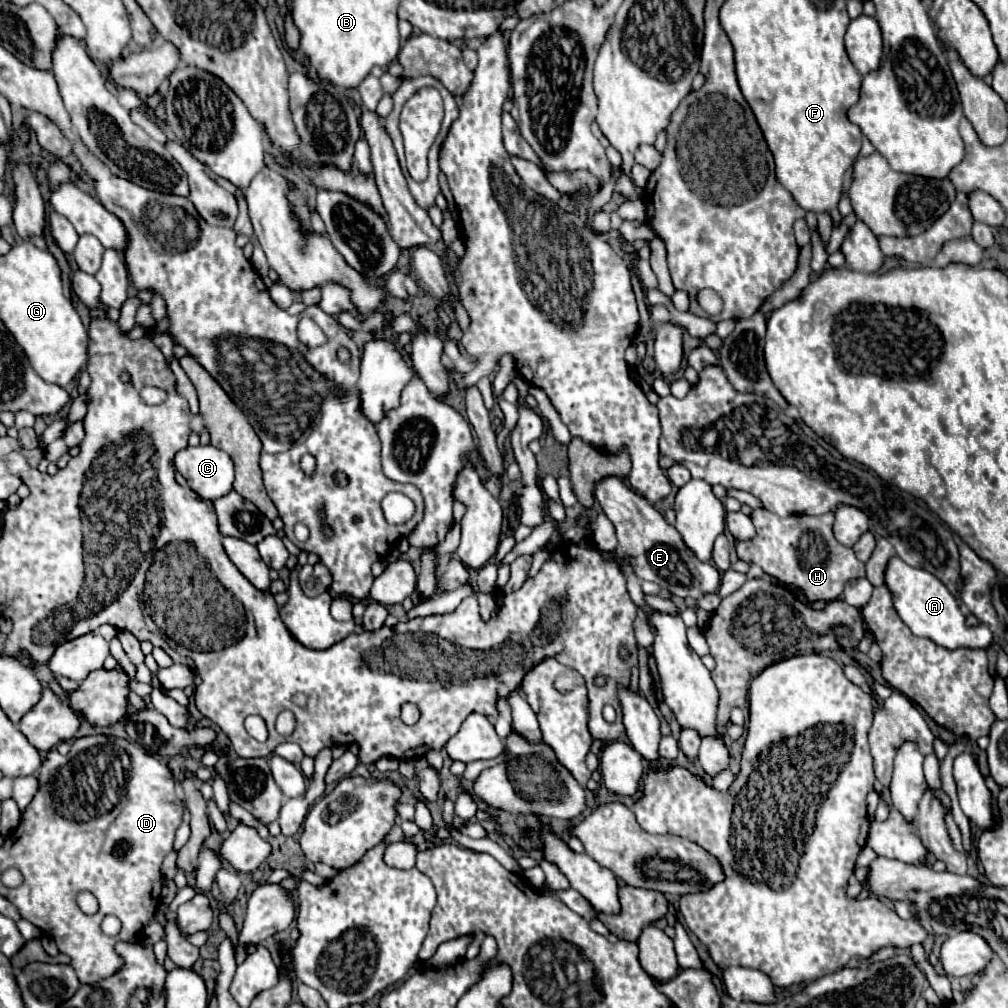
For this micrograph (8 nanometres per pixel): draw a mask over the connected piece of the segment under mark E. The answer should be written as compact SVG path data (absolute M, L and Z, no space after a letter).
M606 476L596 482L594 496L606 516L614 522L620 550L632 560L638 578L656 582L680 598L704 596L720 588L720 572L716 566L698 560L696 554L684 544L680 532L670 522L666 522L664 514L660 514L642 494L628 488L620 476Z

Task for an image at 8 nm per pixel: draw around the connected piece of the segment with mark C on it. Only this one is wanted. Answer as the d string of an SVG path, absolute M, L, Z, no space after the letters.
M186 446L174 456L176 472L180 472L188 486L204 500L220 498L232 490L234 464L230 456L212 446Z

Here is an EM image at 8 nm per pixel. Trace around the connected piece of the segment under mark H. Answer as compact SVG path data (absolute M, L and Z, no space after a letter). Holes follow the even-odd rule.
M758 508L754 510L752 520L756 526L756 538L750 542L738 542L738 558L748 564L758 564L768 576L776 578L778 584L794 590L806 604L814 604L818 600L838 600L846 582L866 576L866 568L862 562L858 562L854 550L842 546L834 538L832 512L822 516L780 518L764 508ZM804 536L810 538L810 554L800 550Z

